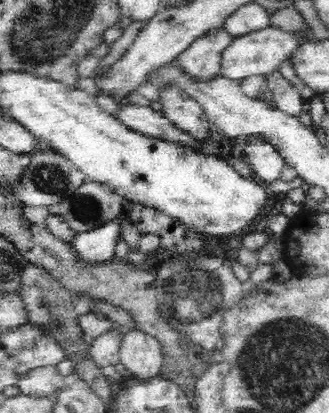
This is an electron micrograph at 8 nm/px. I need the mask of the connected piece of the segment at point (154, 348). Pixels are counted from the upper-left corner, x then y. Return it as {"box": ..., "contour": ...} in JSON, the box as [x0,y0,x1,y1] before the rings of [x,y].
{"box":[119,328,164,380],"contour":[[[139,328],[123,332],[119,343],[120,368],[131,372],[134,380],[160,376],[164,356],[161,344]]]}

